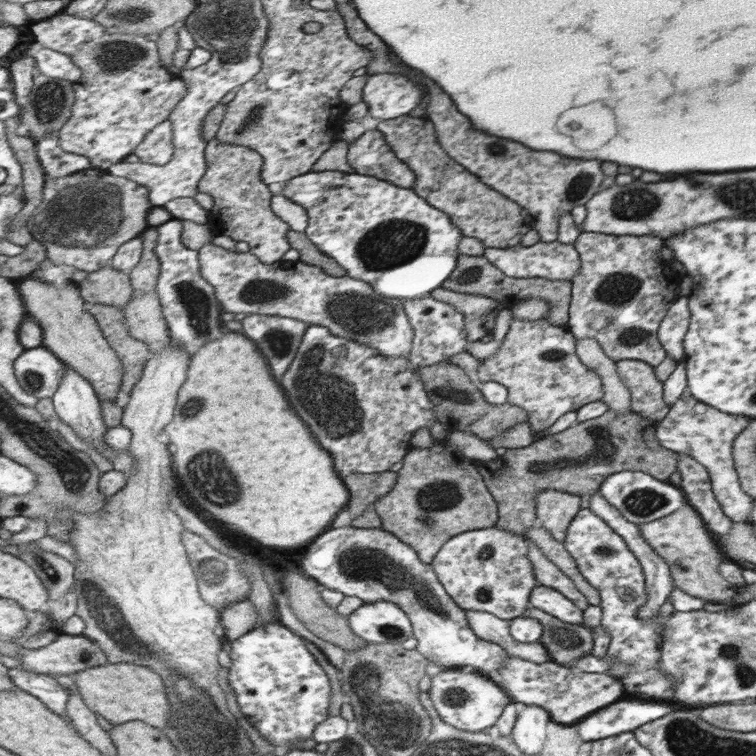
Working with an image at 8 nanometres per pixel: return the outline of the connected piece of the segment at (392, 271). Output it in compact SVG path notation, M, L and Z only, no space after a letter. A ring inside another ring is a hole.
M311 171L284 183L282 194L306 209L308 226L305 236L342 268L346 268L348 276L366 281L385 297L405 300L430 296L438 287L444 286L457 268L461 255L458 247L465 238L464 232L447 213L432 206L413 188L404 188L360 173Z

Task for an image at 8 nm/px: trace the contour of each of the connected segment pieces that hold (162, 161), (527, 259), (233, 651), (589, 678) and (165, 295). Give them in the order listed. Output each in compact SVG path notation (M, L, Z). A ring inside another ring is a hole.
M168 120L160 124L135 153L141 162L166 166L173 162L177 154L175 140L174 124Z
M558 240L555 242L544 243L539 241L534 246L524 246L519 245L518 247L511 247L506 249L500 248L485 248L483 254L489 261L494 265L497 265L506 276L512 278L546 278L546 280L572 280L578 271L580 270L580 257L578 252L575 250L574 245L568 245L562 243Z
M267 624L256 628L244 636L230 642L230 654L226 656L228 684L236 694L240 704L242 718L260 734L261 738L268 740L272 746L286 746L292 749L296 742L310 740L314 728L330 717L330 696L332 689L330 679L306 649L306 640L281 624Z
M509 657L500 673L515 702L534 704L548 712L551 722L576 725L597 710L618 701L624 694L620 679L606 673L587 673L553 661L535 664L517 657Z
M172 218L158 226L160 237L156 250L163 264L158 290L171 328L170 341L176 346L188 348L196 355L212 340L222 338L225 328L222 321L224 310L216 288L202 272L200 252L188 248L183 242L184 225L184 220Z

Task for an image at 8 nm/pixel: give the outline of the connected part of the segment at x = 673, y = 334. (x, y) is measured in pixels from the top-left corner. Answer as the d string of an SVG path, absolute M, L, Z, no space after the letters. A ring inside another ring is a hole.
M689 296L679 297L660 326L660 341L674 360L685 358L684 337L690 322Z

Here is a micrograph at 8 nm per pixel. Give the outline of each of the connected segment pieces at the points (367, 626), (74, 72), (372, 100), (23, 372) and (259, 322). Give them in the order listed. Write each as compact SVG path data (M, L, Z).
M392 601L364 603L347 621L350 629L368 643L402 643L414 636L407 614Z
M38 48L32 53L32 57L37 60L39 72L50 77L78 83L84 76L84 69L77 65L73 57L53 48Z
M386 72L369 76L362 95L370 116L382 121L408 115L424 98L424 90L416 82L402 74Z
M48 347L27 349L16 361L21 386L34 398L54 398L66 378L66 362Z
M247 315L240 322L240 331L252 338L274 364L274 376L284 376L300 350L309 325L301 320L281 316Z

